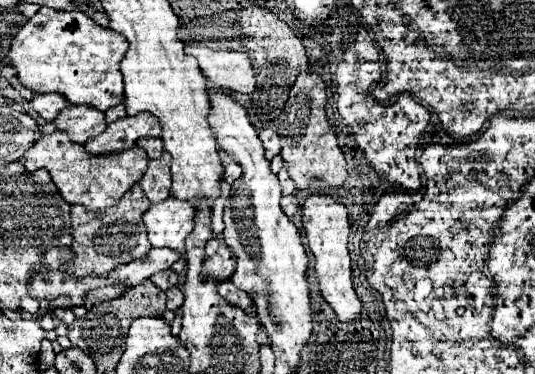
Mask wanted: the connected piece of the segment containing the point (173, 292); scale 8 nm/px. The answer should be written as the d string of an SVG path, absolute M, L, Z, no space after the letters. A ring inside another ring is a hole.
M178 286L170 288L170 290L166 292L166 296L168 296L168 304L166 304L168 310L178 310L178 308L182 306L182 302L184 302L184 296L182 296L182 292L180 292Z

